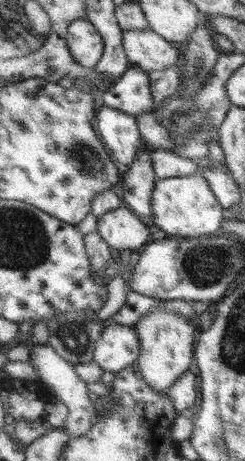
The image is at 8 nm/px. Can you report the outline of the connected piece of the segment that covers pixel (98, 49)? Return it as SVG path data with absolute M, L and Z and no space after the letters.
M77 19L70 23L67 44L74 59L84 67L98 65L105 53L105 39L88 19Z

